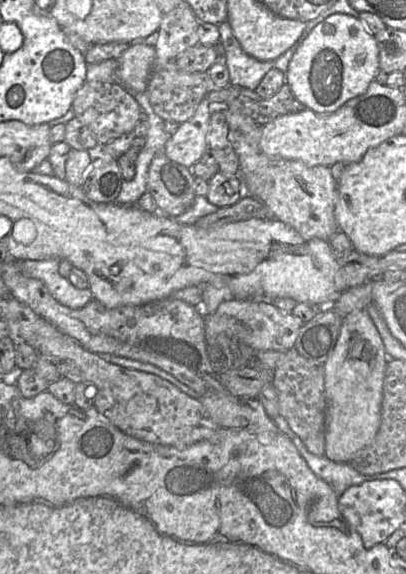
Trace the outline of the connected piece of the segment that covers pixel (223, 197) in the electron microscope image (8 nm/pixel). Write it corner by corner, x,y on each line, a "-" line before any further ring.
215,173
208,181
207,200
218,208
229,207
243,196
242,182
239,175

